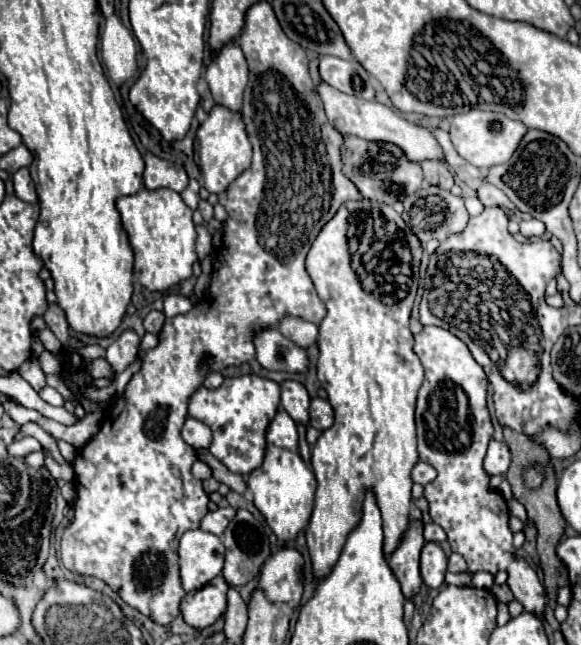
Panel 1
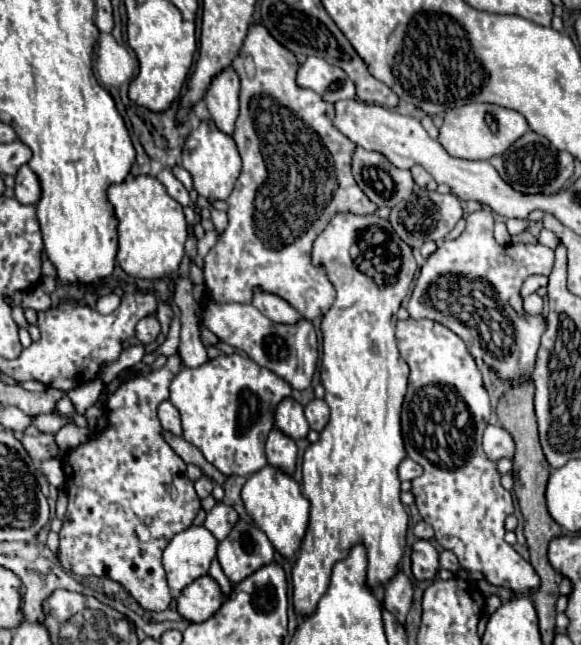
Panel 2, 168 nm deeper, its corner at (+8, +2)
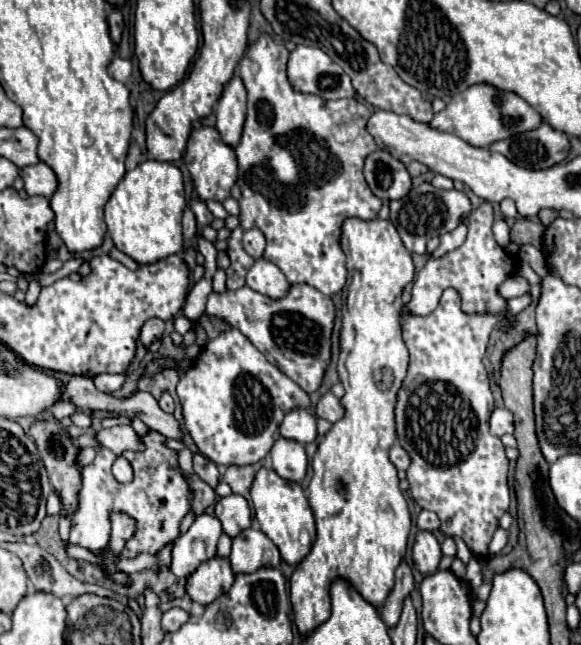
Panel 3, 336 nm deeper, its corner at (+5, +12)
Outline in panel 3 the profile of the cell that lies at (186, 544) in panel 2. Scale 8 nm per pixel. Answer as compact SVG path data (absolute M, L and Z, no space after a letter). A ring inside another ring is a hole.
M200 514L194 524L176 538L170 570L176 576L190 576L202 562L216 556L216 544L220 534L220 520L210 514Z

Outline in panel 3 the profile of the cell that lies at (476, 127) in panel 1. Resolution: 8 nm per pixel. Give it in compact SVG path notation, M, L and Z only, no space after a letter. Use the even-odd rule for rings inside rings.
M476 84L476 86L456 94L448 102L448 106L432 118L430 124L440 132L456 134L458 138L462 138L470 146L488 148L492 142L498 142L498 140L510 138L514 134L538 128L540 122L542 122L540 114L520 96L516 96L512 92L496 90L490 84Z

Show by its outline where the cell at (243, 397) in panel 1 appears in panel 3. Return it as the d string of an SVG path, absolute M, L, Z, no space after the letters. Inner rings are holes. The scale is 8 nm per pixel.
M236 328L210 340L176 386L186 430L198 450L216 464L248 466L268 456L288 408L308 408L308 394L280 372Z

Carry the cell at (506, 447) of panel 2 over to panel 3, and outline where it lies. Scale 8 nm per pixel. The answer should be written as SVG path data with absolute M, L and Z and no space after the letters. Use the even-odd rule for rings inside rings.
M496 408L490 416L490 432L494 436L504 436L514 432L514 416L506 408Z

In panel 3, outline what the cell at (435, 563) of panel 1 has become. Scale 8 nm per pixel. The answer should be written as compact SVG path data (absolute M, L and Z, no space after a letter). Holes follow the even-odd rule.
M420 530L414 542L414 564L420 570L420 574L426 576L436 572L440 558L442 558L442 552L440 552L440 542L436 540L436 536L432 532Z

